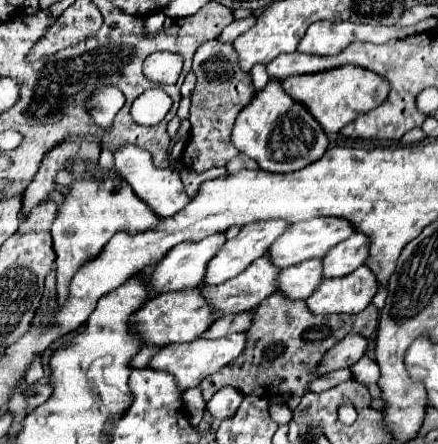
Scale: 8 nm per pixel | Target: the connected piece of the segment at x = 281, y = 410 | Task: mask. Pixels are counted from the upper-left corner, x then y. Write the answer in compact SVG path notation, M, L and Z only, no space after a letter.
M271 405L269 411L271 411L273 421L279 423L279 425L287 425L291 421L291 417L293 417L293 411L291 411L289 405Z

